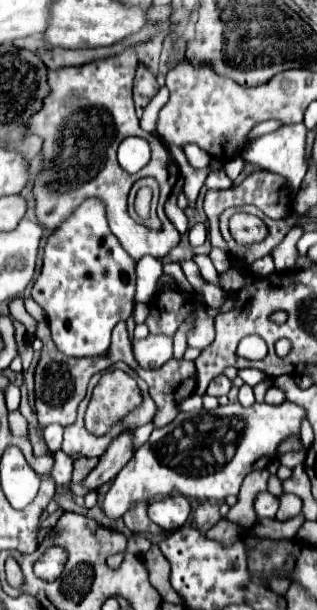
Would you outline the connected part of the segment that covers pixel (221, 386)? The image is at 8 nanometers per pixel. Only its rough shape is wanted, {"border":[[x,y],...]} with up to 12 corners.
{"border":[[216,376],[208,386],[208,395],[228,394],[232,387],[226,376]]}

